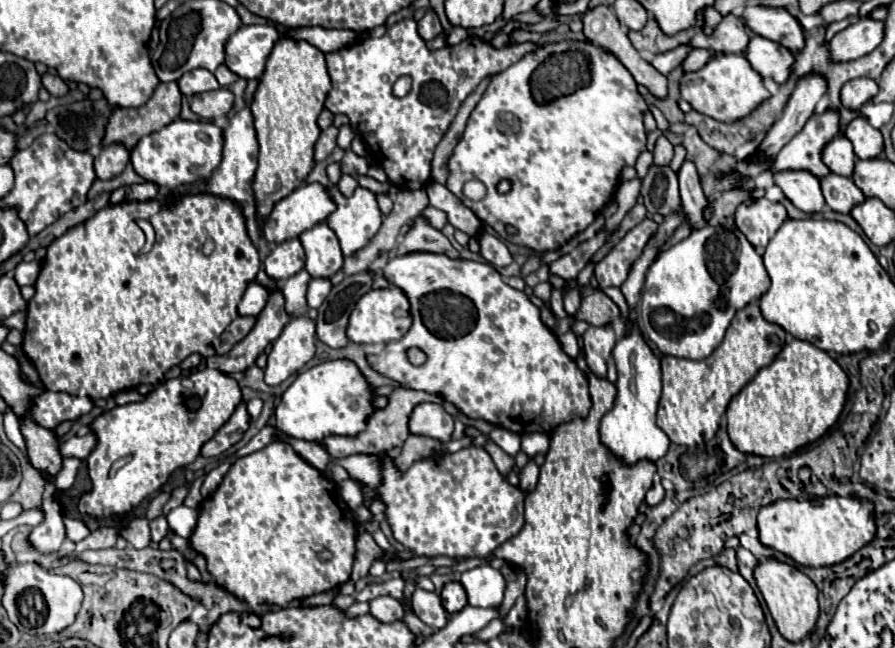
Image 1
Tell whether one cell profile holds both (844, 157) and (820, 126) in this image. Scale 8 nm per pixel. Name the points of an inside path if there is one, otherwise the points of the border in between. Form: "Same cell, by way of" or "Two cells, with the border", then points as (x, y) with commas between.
Two cells, with the border (832, 172), (829, 169), (829, 167), (827, 167), (827, 165), (823, 163), (823, 149), (828, 145), (828, 142), (831, 142), (837, 135), (840, 134)

